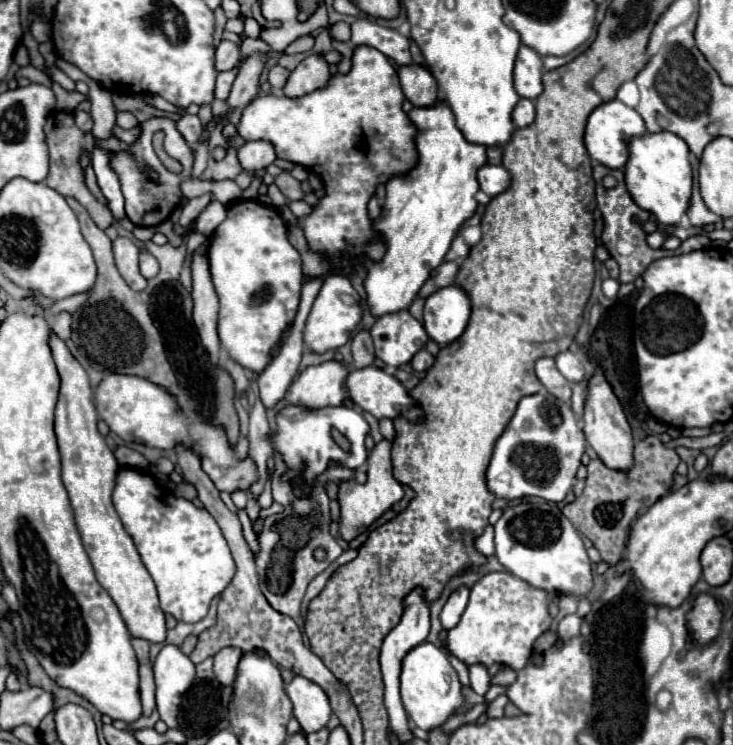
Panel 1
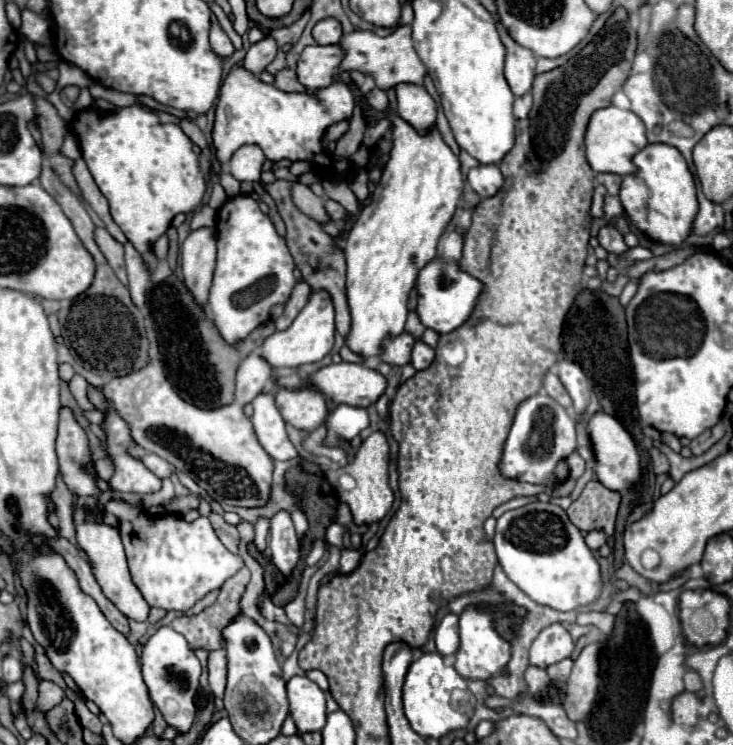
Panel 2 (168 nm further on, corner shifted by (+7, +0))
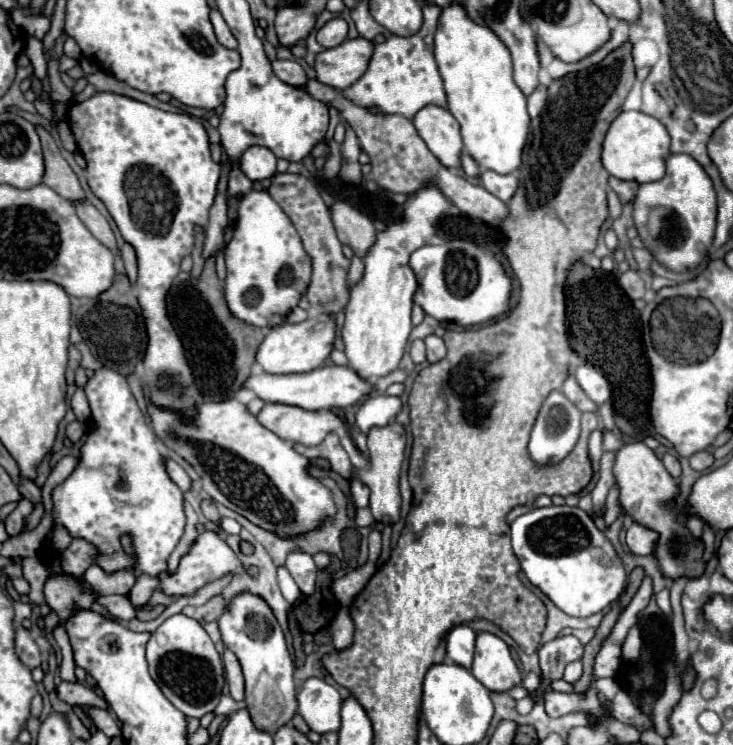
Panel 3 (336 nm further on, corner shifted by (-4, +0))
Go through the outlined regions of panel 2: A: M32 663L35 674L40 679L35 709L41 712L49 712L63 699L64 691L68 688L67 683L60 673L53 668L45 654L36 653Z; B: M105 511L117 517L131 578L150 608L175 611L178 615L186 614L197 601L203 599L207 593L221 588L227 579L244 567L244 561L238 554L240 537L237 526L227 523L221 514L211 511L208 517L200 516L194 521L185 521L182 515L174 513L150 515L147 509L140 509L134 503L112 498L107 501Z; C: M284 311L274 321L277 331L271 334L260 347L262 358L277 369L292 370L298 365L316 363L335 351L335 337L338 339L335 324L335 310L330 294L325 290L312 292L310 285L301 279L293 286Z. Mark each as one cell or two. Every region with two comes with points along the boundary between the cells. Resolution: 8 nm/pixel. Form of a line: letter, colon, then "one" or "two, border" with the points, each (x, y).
A: two, border (40, 680), (46, 679), (54, 682), (63, 692)
B: two, border (208, 517), (208, 522), (220, 542), (228, 550), (237, 554)
C: two, border (311, 291), (305, 304), (289, 326), (277, 331)

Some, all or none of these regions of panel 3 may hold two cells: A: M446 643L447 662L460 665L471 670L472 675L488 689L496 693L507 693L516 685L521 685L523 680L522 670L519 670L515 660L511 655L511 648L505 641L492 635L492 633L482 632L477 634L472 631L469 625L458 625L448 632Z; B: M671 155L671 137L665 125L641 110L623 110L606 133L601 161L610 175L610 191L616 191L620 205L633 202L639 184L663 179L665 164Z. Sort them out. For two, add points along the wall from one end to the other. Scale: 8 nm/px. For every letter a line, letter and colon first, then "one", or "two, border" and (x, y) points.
A: two, border (477, 634), (470, 665), (471, 669)
B: two, border (610, 176), (616, 176), (624, 180), (633, 180), (638, 184)

